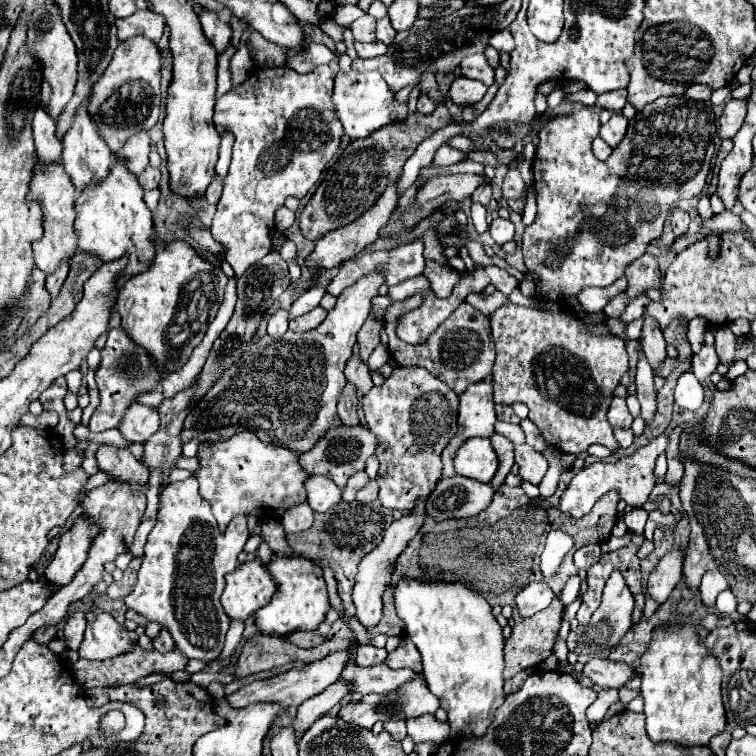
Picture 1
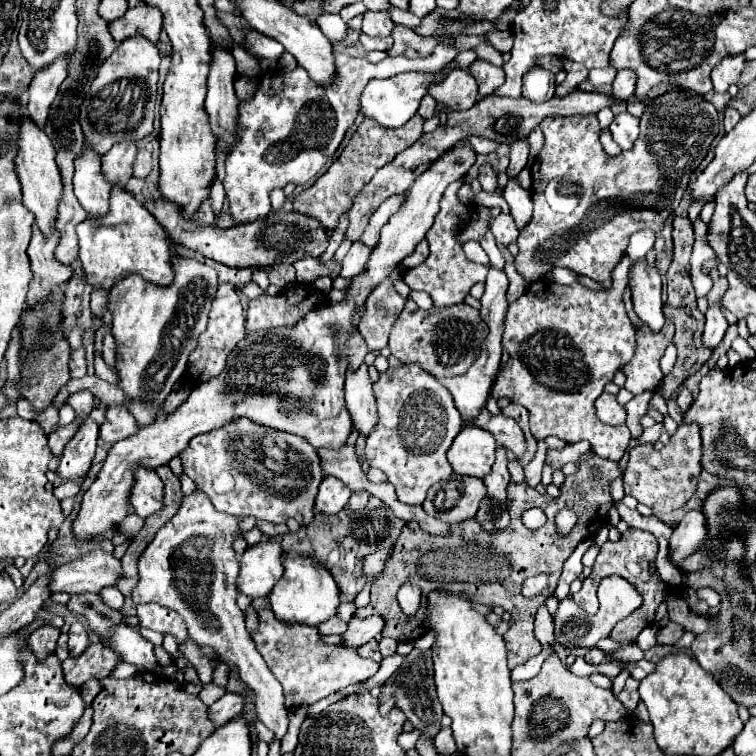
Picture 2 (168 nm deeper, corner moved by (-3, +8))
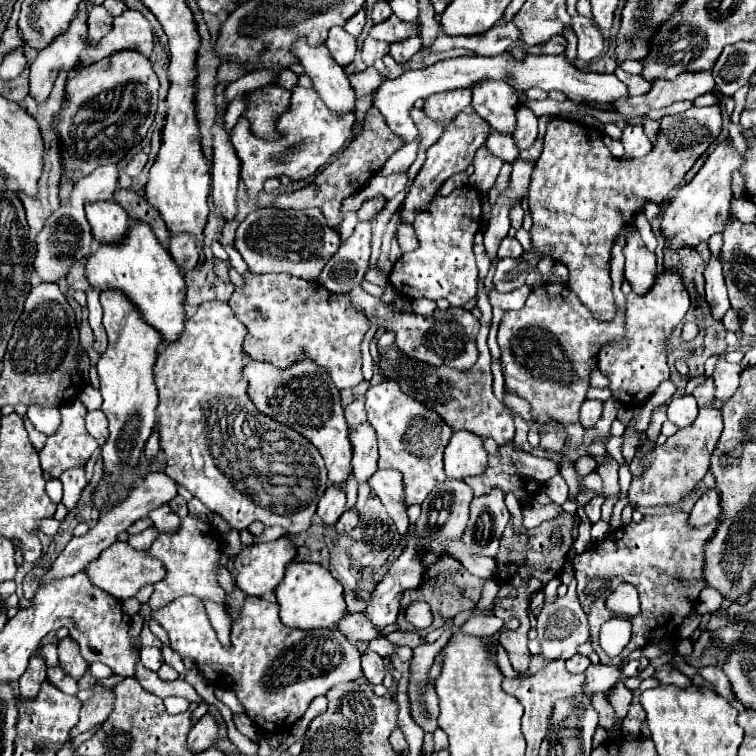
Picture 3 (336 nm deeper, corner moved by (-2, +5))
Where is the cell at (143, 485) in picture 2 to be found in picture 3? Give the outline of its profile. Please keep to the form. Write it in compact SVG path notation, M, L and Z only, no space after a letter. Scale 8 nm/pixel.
M162 505L162 507L154 509L150 513L150 519L154 521L154 527L160 533L174 533L174 531L180 529L180 517L168 505Z

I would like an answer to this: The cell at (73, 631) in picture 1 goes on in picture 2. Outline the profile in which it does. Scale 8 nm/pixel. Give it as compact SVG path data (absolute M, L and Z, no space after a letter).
M73 622L69 630L69 654L79 656L89 644L89 634L87 628L81 622Z

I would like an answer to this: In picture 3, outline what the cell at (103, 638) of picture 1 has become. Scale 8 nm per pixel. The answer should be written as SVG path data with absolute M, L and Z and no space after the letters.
M142 647L142 651L140 651L140 659L142 659L142 663L144 663L150 671L158 671L160 665L164 663L164 659L162 659L162 651L160 651L158 647Z

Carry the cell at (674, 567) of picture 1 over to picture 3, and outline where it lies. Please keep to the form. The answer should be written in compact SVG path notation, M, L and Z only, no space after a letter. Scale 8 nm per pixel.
M708 489L704 491L704 495L696 501L692 513L690 513L690 523L694 525L702 525L702 523L710 523L720 515L720 493L718 489Z

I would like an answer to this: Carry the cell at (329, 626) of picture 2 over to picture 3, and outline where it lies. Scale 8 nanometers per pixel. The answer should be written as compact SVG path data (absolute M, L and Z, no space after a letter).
M348 613L342 623L338 623L338 629L350 641L372 641L382 637L382 631L378 631L362 613Z

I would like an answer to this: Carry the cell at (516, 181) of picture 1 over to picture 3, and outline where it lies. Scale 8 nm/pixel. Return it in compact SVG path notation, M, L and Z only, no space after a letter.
M520 103L520 109L518 109L518 129L512 135L516 145L518 145L518 149L528 149L534 143L534 139L538 135L536 121L538 119L536 119L534 111L526 103Z

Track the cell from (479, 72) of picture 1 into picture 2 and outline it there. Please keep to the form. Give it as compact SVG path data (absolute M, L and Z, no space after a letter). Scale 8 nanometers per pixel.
M475 60L469 66L469 72L477 80L481 96L489 96L491 92L495 92L495 88L499 88L505 82L505 72L499 66L493 66L485 60Z

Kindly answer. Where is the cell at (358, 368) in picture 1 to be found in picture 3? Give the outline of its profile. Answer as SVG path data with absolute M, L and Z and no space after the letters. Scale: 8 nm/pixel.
M364 423L356 431L350 433L350 441L354 447L354 477L358 483L368 483L368 479L376 473L376 461L378 461L378 443L376 443L376 431L370 423Z

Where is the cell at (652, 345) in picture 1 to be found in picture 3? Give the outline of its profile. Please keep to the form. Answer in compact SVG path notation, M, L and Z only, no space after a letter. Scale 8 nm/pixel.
M628 237L624 245L624 257L626 257L624 277L630 281L634 293L644 295L646 291L650 291L656 279L656 255L646 249L640 237Z

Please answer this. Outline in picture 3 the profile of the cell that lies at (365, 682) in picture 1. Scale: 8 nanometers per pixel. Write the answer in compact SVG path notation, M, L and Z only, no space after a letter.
M194 595L174 599L152 617L168 631L172 649L188 655L206 681L220 681L234 689L250 721L264 733L288 731L308 709L310 701L330 687L354 681L360 675L360 653L336 629L288 629L278 617L278 605L262 597L246 597L238 617L232 619L230 649L224 649L210 625L204 605Z

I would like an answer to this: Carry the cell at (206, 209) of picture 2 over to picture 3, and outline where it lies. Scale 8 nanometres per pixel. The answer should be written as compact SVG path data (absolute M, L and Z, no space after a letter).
M172 235L168 253L174 257L176 265L182 271L190 271L196 267L198 261L198 249L194 243L194 235Z

